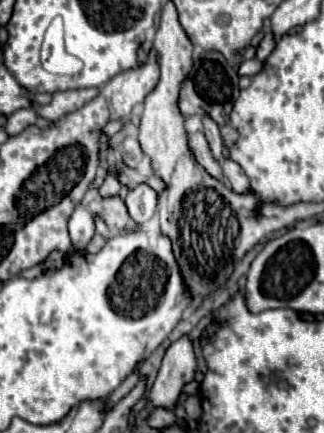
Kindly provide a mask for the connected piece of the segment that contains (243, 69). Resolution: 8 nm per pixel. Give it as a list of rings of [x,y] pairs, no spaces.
[[[257,59],[255,60],[245,60],[239,67],[238,74],[240,76],[253,76],[259,71],[261,71],[263,64]]]

